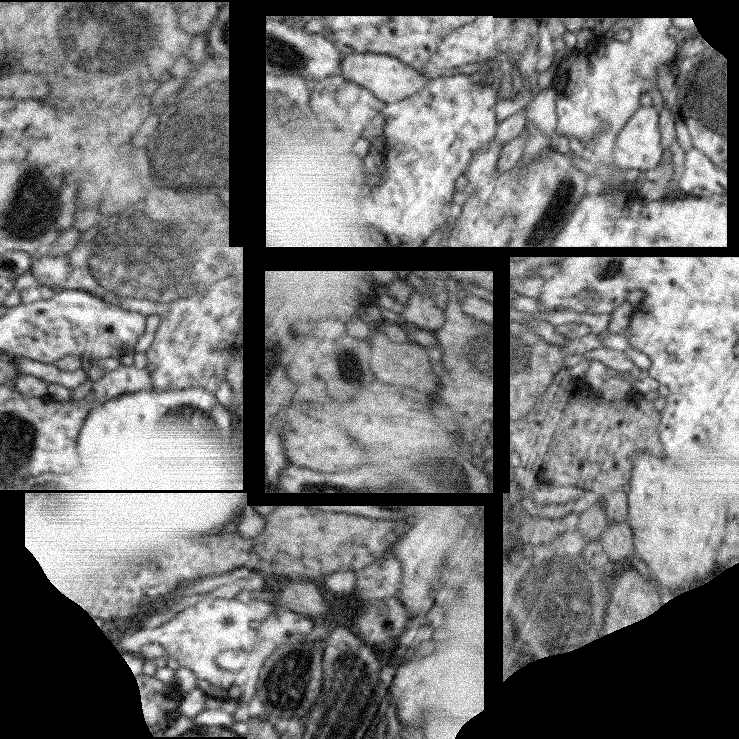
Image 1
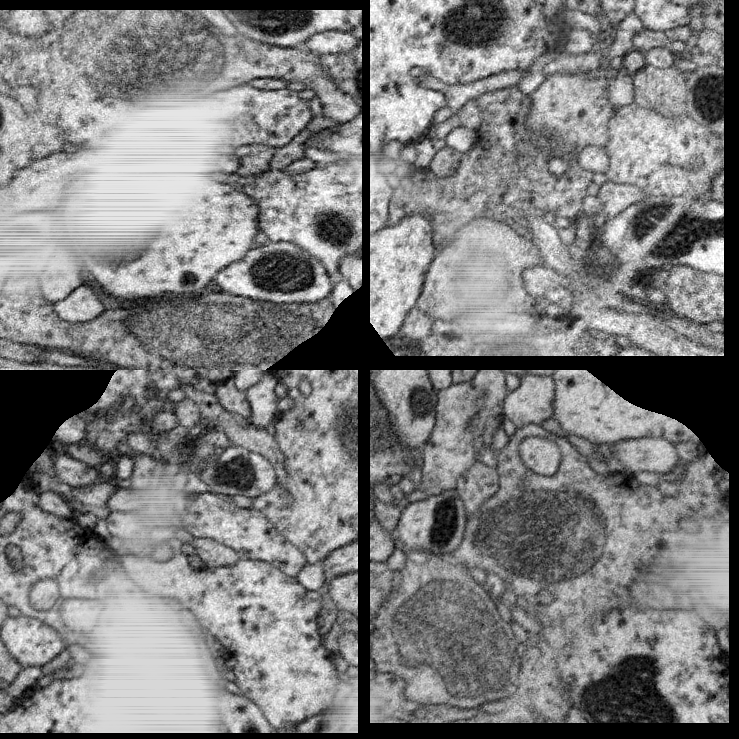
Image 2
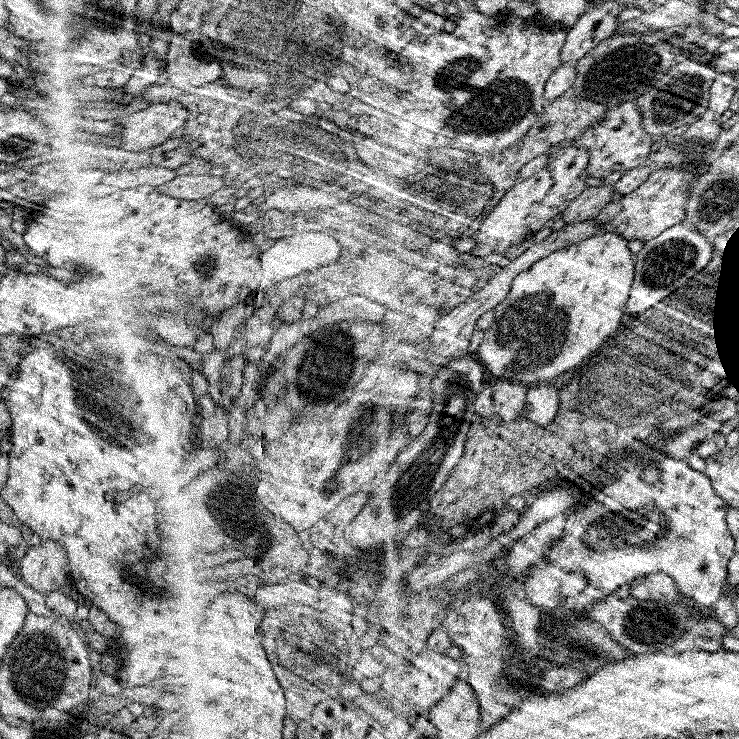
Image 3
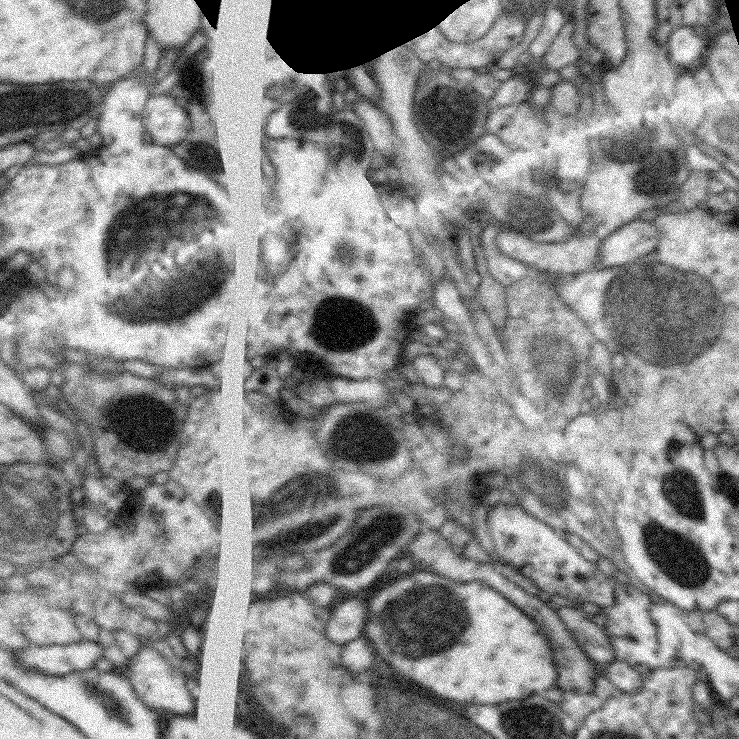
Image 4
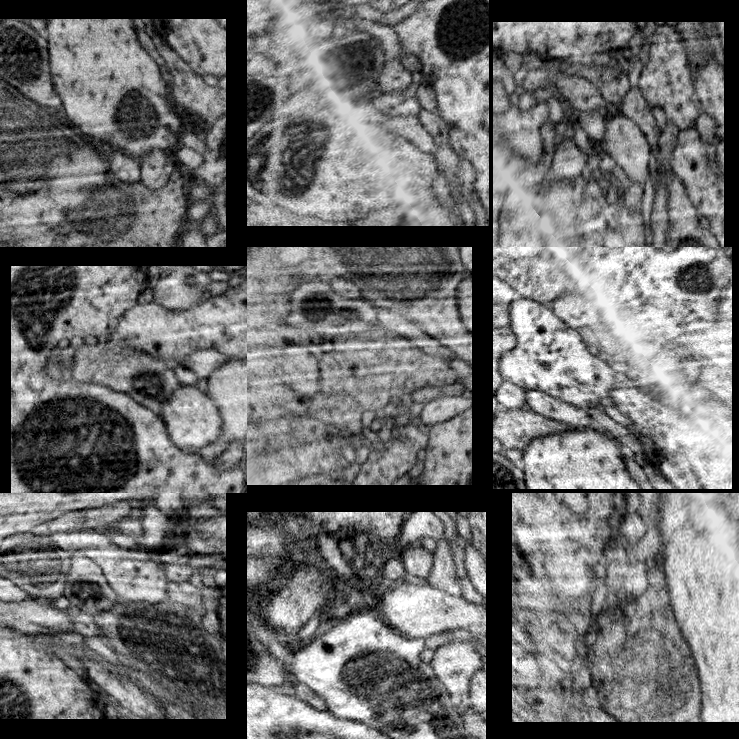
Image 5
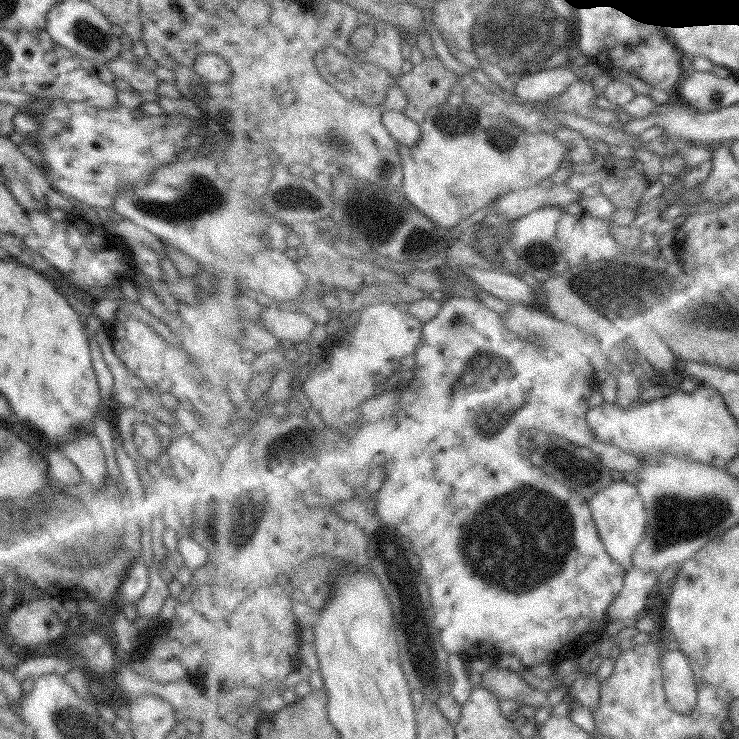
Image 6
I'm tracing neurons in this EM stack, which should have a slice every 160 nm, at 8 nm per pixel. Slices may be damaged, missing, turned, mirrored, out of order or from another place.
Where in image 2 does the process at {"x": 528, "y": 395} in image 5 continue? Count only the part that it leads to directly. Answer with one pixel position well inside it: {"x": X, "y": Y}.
{"x": 255, "y": 158}

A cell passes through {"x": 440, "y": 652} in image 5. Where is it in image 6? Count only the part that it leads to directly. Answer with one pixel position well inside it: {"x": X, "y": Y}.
{"x": 150, "y": 720}

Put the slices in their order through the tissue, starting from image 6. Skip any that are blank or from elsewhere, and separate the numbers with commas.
6, 5, 4, 3, 2, 1

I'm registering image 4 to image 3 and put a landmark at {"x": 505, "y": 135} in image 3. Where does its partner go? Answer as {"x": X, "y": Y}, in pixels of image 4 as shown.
{"x": 642, "y": 559}

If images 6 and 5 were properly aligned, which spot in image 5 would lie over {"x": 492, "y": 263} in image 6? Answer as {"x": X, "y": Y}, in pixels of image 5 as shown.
{"x": 23, "y": 580}

